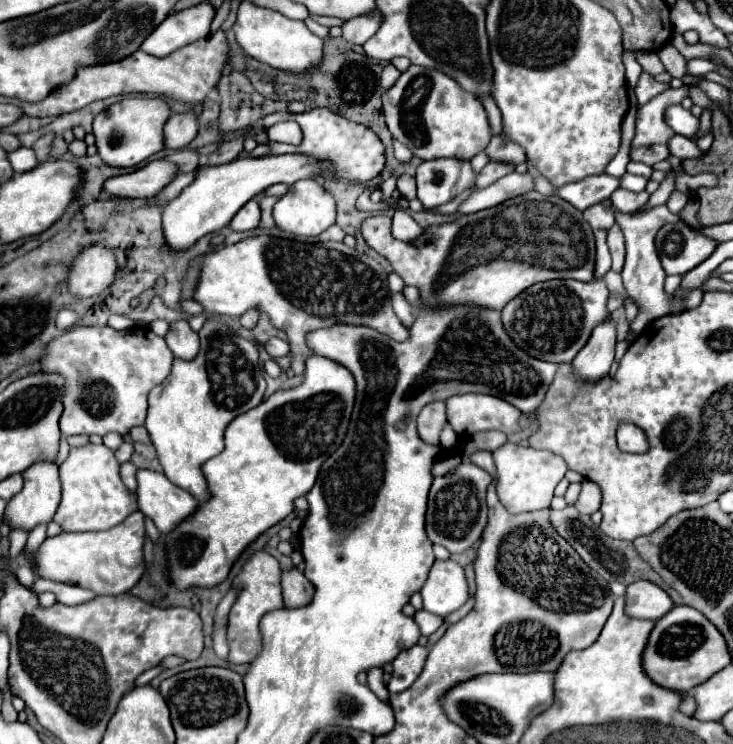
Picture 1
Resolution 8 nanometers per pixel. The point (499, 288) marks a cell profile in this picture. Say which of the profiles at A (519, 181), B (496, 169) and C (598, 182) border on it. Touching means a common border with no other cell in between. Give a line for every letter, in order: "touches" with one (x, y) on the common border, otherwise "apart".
A: touches (498, 204)
B: apart
C: touches (569, 202)

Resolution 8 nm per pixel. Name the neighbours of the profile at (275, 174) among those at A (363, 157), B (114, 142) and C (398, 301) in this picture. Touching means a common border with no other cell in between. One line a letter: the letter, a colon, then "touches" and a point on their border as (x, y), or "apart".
A: touches (309, 155)
B: apart
C: apart

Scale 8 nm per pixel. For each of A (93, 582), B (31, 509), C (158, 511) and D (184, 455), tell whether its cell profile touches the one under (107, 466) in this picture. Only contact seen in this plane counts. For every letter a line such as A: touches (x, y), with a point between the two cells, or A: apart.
A: touches (101, 530)
B: touches (60, 492)
C: touches (136, 500)
D: apart

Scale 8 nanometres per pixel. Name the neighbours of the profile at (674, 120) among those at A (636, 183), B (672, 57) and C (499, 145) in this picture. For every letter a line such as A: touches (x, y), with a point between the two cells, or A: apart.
A: apart
B: apart
C: apart

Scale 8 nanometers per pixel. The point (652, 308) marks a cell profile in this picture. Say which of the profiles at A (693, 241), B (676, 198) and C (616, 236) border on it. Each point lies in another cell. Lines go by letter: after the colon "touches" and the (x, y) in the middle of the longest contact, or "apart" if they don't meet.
A: touches (656, 248)
B: touches (670, 210)
C: touches (624, 245)

